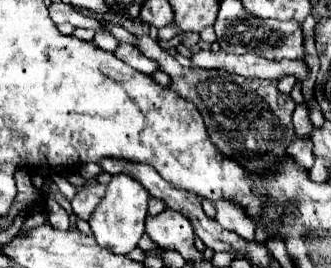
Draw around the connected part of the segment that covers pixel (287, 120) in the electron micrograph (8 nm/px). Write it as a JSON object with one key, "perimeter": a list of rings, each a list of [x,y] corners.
{"perimeter":[[[150,35],[138,37],[138,49],[146,57],[160,63],[160,71],[172,77],[170,87],[176,93],[180,93],[188,101],[194,101],[206,121],[206,127],[210,129],[210,139],[218,143],[218,149],[222,149],[222,153],[238,157],[238,161],[246,169],[250,169],[250,173],[268,169],[270,163],[286,155],[286,149],[294,137],[292,111],[296,103],[290,95],[284,95],[276,89],[278,81],[246,79],[234,73],[214,73],[214,69],[182,67]]]}

